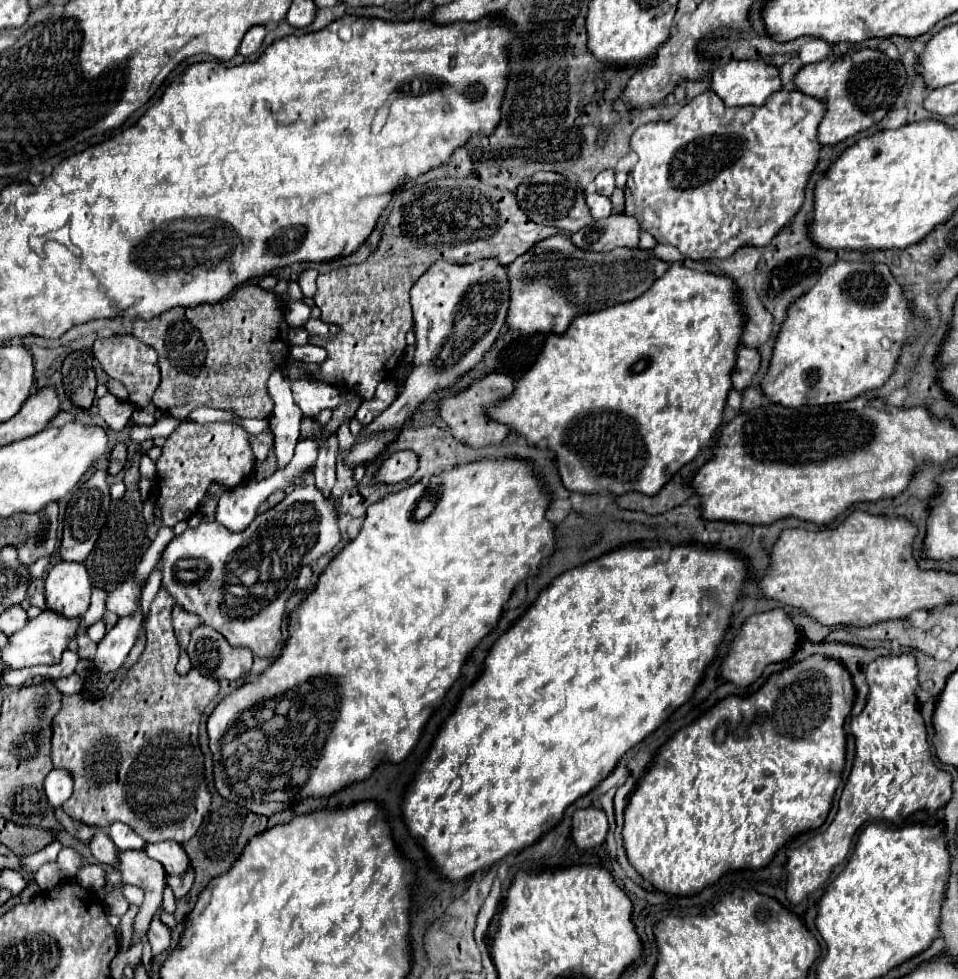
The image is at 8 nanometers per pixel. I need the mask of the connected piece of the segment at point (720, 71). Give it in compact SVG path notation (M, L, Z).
M729 61L711 73L711 91L721 97L727 107L737 105L763 105L767 97L781 89L779 69L765 61Z

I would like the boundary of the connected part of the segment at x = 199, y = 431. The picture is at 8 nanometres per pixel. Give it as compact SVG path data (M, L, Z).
M183 423L163 445L163 455L157 459L157 505L153 523L147 525L147 535L153 541L161 527L175 527L179 521L197 513L201 499L211 483L233 489L253 473L255 455L249 445L249 435L233 423Z

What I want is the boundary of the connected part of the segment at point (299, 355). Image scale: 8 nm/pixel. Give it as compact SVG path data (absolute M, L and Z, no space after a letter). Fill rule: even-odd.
M289 345L289 359L301 363L323 363L327 357L325 349L315 345Z

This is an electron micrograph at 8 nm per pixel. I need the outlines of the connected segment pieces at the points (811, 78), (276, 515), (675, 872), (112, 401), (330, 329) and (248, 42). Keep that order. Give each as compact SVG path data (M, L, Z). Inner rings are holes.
M861 49L853 55L829 57L801 67L795 75L797 91L803 91L803 95L815 97L827 105L823 121L817 129L817 141L821 145L839 143L863 129L877 125L897 99L903 83L905 71L901 63L887 59L877 49Z
M311 485L311 487L295 487L277 507L273 507L273 509L257 515L257 517L253 519L253 523L251 523L245 531L239 531L239 533L229 531L225 525L219 525L217 521L201 521L197 527L189 527L183 535L175 537L175 539L165 547L165 551L163 551L157 567L163 571L163 587L167 587L169 593L171 593L171 597L173 597L179 605L183 605L189 613L197 613L205 625L211 625L211 627L217 629L221 635L225 635L227 641L229 641L233 647L247 647L247 649L251 649L251 651L253 651L255 655L259 655L259 657L271 657L271 655L275 653L275 649L279 647L279 643L281 643L281 621L283 621L283 613L285 613L285 601L287 601L289 595L291 595L291 581L297 581L297 575L299 575L299 571L301 571L303 565L311 565L315 559L319 559L321 555L329 553L329 551L339 543L339 539L341 539L341 535L339 535L337 509L335 509L335 505L333 505L333 499L325 499L323 493L321 493L317 487L313 487L313 485Z
M811 655L805 661L799 661L775 675L771 675L763 687L749 697L737 697L729 695L723 701L715 704L709 711L702 714L693 723L677 731L657 753L651 767L645 771L645 775L639 779L635 791L631 793L627 805L625 805L625 827L623 827L623 841L625 851L629 857L629 863L637 869L641 877L651 881L659 891L671 893L671 895L695 895L701 889L713 885L723 873L735 871L735 869L759 869L765 867L773 855L793 837L799 833L805 833L809 829L819 829L831 809L831 801L835 795L835 789L841 781L841 771L845 765L845 719L853 709L853 681L851 675L839 661L829 657Z
M107 393L105 397L101 397L97 401L99 407L99 415L103 417L103 421L113 429L113 431L123 431L125 425L131 421L131 413L133 413L133 405L127 401L121 401L117 397L113 397L111 393Z
M313 317L305 321L305 329L307 329L309 335L319 335L319 337L325 337L325 339L331 337L331 335L337 335L337 331L339 331L337 325L327 325L327 323L313 319Z
M253 25L247 33L245 33L245 37L243 37L243 41L241 41L241 45L239 45L239 53L241 55L253 55L259 47L261 47L261 43L263 43L263 37L265 37L265 27L263 25Z

